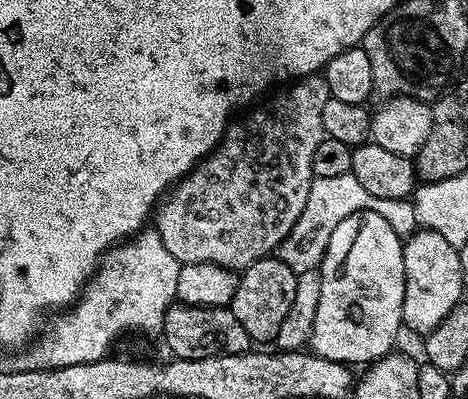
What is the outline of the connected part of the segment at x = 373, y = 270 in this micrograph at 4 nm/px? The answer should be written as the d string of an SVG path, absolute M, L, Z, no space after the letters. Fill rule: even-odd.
M360 210L337 224L320 266L320 307L309 344L317 357L373 363L395 348L398 329L403 328L403 244L388 220L374 210Z

